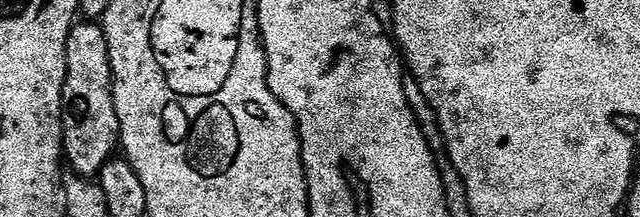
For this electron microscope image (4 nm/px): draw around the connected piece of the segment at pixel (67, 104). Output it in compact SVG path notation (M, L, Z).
M77 22L67 38L67 74L61 95L63 156L76 175L100 177L103 166L114 159L121 143L121 123L113 101L113 71L104 27L97 22Z

